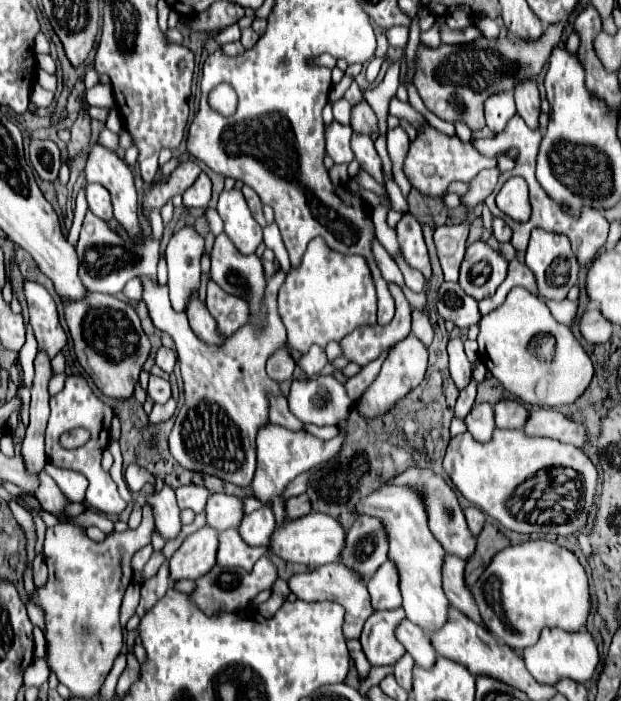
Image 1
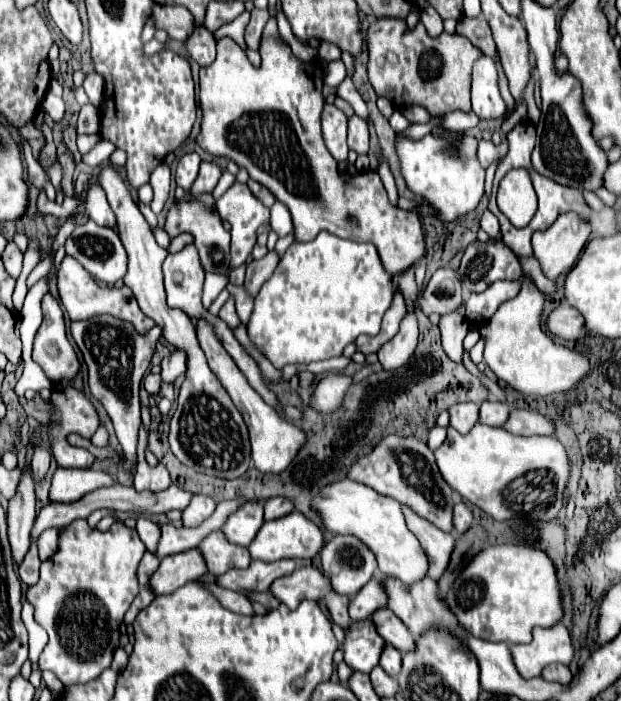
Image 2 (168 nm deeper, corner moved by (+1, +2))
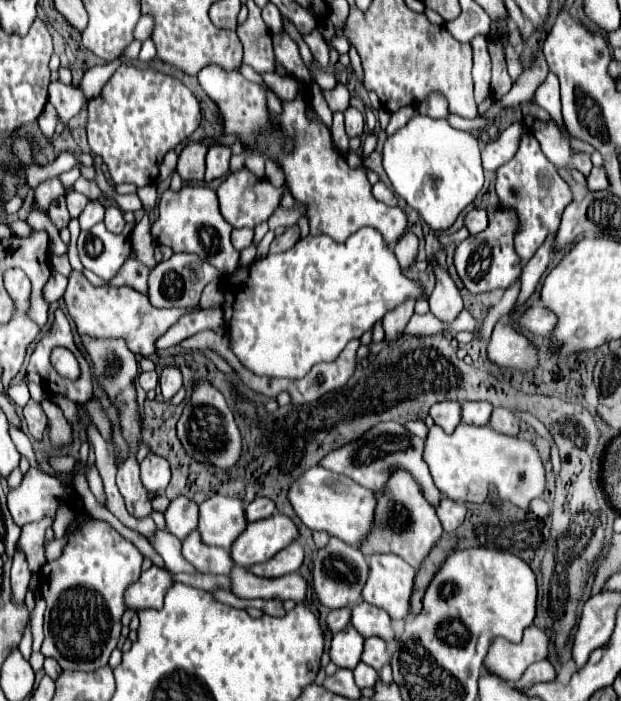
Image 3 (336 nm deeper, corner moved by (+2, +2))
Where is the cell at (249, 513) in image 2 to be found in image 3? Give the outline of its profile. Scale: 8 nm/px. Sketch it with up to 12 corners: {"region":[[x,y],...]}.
{"region":[[213,495],[199,505],[205,545],[229,549],[247,527],[245,503]]}

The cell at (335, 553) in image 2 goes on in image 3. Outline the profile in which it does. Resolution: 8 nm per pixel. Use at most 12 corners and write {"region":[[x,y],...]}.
{"region":[[331,537],[313,569],[327,609],[359,601],[369,565],[357,547]]}

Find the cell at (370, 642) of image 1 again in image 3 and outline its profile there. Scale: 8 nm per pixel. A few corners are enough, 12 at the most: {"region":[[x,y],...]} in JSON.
{"region":[[351,625],[333,635],[329,657],[337,667],[361,661],[363,637]]}

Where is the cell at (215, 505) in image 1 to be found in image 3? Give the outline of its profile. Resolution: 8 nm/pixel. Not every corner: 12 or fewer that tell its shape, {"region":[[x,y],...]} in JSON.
{"region":[[177,497],[165,511],[171,535],[185,539],[199,519],[197,503]]}

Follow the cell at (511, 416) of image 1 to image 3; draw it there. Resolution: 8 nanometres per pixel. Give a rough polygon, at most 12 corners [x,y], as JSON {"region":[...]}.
{"region":[[465,401],[461,421],[487,425],[493,405]]}

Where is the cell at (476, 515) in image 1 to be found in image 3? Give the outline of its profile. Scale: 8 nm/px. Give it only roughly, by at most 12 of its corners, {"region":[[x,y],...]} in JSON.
{"region":[[441,497],[437,507],[445,533],[463,523],[465,505]]}

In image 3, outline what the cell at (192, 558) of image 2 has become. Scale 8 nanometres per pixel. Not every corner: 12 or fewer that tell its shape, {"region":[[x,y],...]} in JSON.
{"region":[[151,567],[125,595],[133,611],[159,609],[173,585],[167,571]]}

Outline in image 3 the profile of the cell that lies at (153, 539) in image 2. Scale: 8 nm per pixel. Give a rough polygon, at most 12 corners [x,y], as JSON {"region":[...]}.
{"region":[[157,531],[149,539],[173,573],[193,573],[181,559],[177,541],[167,531]]}

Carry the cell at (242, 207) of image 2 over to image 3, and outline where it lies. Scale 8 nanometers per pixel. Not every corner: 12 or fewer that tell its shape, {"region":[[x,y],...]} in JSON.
{"region":[[247,167],[217,189],[233,227],[269,219],[281,191]]}

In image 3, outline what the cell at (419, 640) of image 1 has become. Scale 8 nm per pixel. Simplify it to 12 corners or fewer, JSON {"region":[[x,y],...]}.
{"region":[[369,603],[351,607],[351,625],[363,637],[393,641],[391,617]]}

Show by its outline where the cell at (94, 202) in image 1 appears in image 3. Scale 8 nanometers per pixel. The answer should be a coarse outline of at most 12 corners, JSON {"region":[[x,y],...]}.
{"region":[[109,205],[105,225],[119,235],[125,229],[123,211]]}

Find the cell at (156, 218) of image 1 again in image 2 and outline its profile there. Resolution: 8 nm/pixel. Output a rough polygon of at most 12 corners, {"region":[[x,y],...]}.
{"region":[[166,163],[152,173],[150,185],[154,199],[150,207],[164,209],[170,191],[170,169]]}

